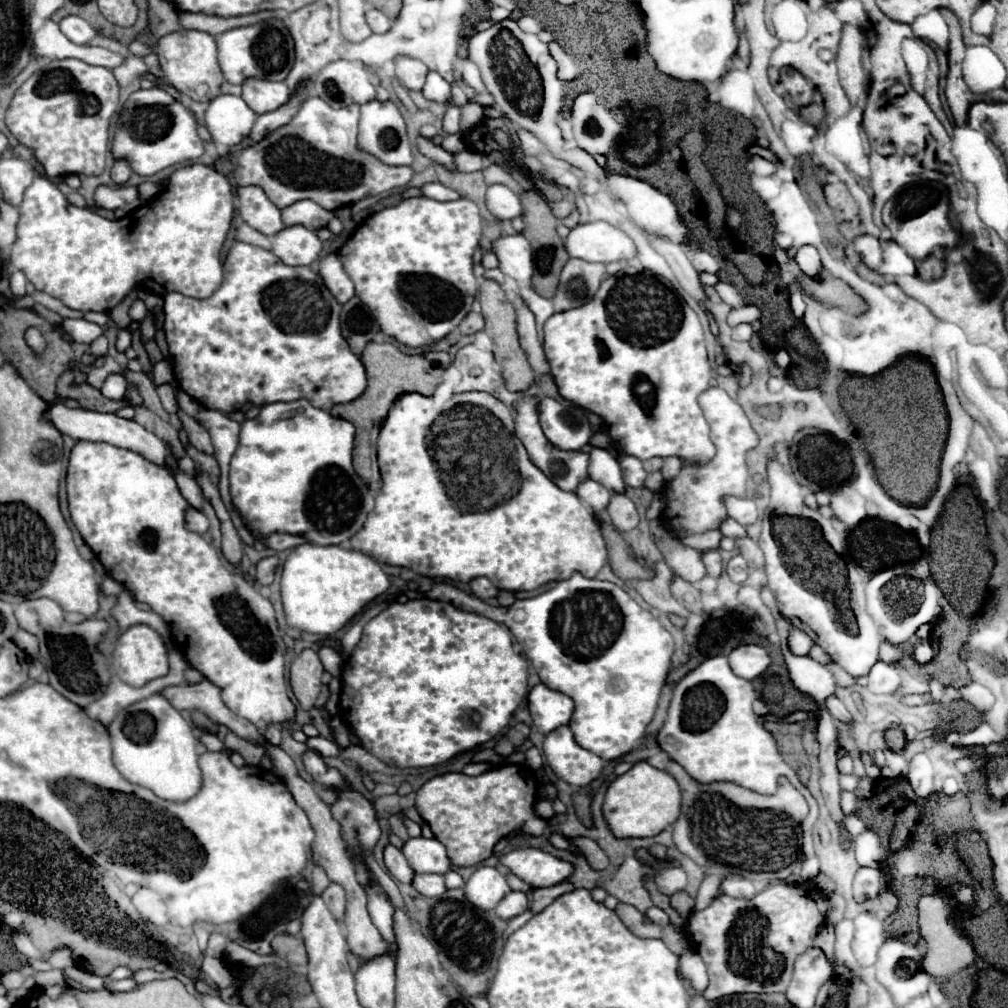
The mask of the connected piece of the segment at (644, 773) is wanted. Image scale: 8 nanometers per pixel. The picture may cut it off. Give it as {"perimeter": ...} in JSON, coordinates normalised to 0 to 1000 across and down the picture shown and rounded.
{"perimeter":[[[632,756],[624,766],[606,776],[598,796],[600,813],[612,831],[650,829],[668,817],[674,812],[674,806],[676,786],[672,774],[660,764],[646,762],[642,756]]]}

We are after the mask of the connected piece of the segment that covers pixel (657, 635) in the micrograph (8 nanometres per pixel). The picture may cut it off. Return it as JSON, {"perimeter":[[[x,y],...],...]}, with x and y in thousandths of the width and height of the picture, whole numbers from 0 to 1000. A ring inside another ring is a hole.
{"perimeter":[[[568,569],[545,587],[513,595],[505,603],[479,601],[475,593],[441,577],[432,579],[426,593],[477,607],[501,619],[517,637],[537,677],[568,694],[570,703],[564,721],[574,740],[598,754],[610,754],[634,738],[666,663],[668,631],[618,583]]]}

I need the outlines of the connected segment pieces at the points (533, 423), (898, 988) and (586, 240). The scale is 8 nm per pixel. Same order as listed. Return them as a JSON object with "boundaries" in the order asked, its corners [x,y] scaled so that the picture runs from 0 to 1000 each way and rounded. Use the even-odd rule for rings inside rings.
{"boundaries":[[[[519,395],[517,399],[513,399],[513,413],[511,413],[511,431],[513,435],[519,438],[519,442],[523,444],[523,450],[527,454],[527,458],[531,462],[535,462],[535,466],[539,466],[539,470],[543,470],[543,474],[547,474],[547,478],[551,478],[557,486],[561,488],[568,488],[570,482],[574,478],[578,478],[578,474],[582,474],[582,458],[584,458],[584,450],[580,448],[561,448],[561,446],[551,446],[539,433],[533,411],[531,411],[531,401],[533,395]]],[[[880,931],[870,950],[870,972],[884,984],[890,998],[898,998],[904,990],[916,986],[926,970],[914,960],[914,946],[906,937],[894,931]],[[906,954],[906,966],[896,966],[898,956]]],[[[584,220],[566,226],[559,244],[566,256],[598,262],[610,260],[618,252],[630,252],[624,234],[602,220]]]]}

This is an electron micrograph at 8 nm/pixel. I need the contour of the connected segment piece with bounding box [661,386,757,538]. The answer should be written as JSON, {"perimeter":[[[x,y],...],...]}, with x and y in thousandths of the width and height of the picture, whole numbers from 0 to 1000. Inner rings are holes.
{"perimeter":[[[711,383],[701,385],[693,393],[693,403],[705,423],[705,437],[711,442],[711,450],[701,462],[695,462],[695,464],[678,462],[676,470],[662,480],[660,484],[662,502],[656,514],[664,516],[662,524],[664,524],[664,530],[670,534],[676,534],[684,528],[699,528],[705,524],[713,524],[713,518],[721,514],[715,492],[719,490],[739,492],[739,482],[743,476],[739,448],[751,442],[751,431],[747,429],[737,405],[717,385],[711,385]]]}

